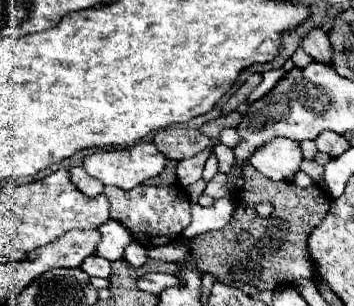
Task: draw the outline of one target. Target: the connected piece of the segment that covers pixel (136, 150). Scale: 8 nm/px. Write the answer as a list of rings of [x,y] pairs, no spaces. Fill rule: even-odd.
[[[136,143],[128,149],[92,153],[84,159],[84,169],[104,185],[134,189],[162,173],[164,163],[166,157],[154,143]]]

